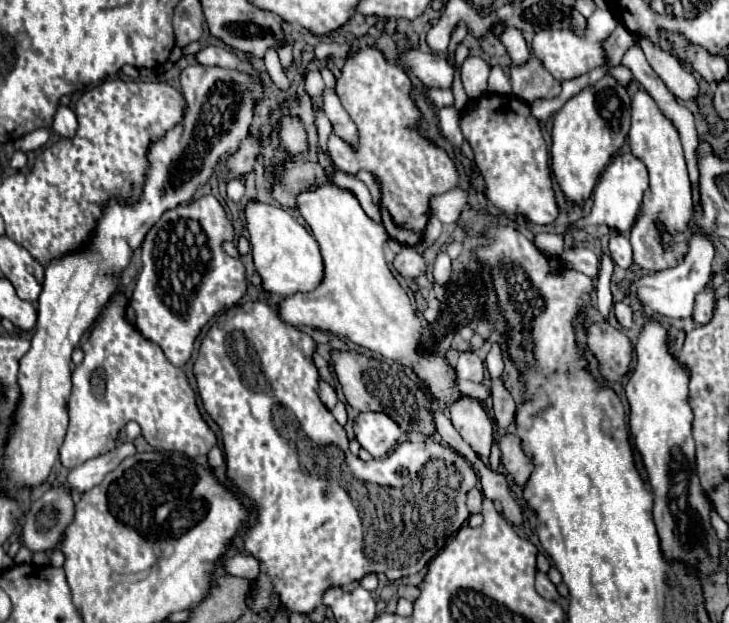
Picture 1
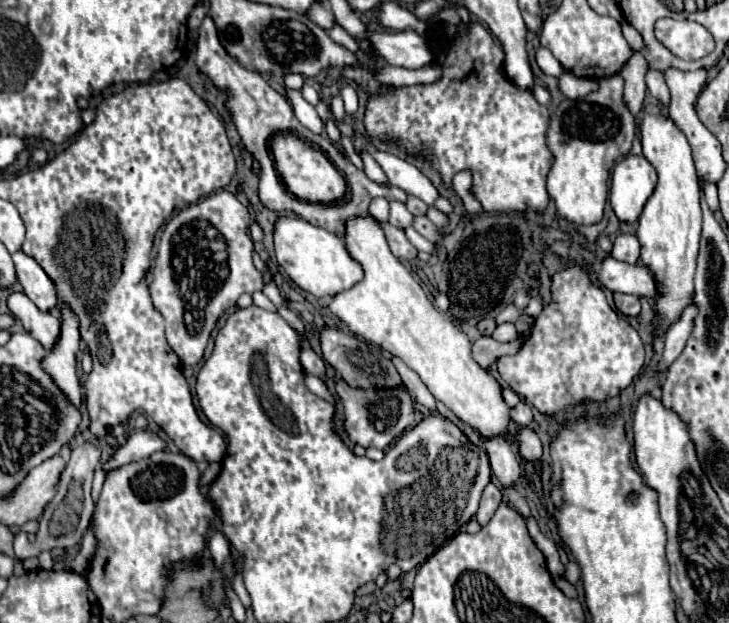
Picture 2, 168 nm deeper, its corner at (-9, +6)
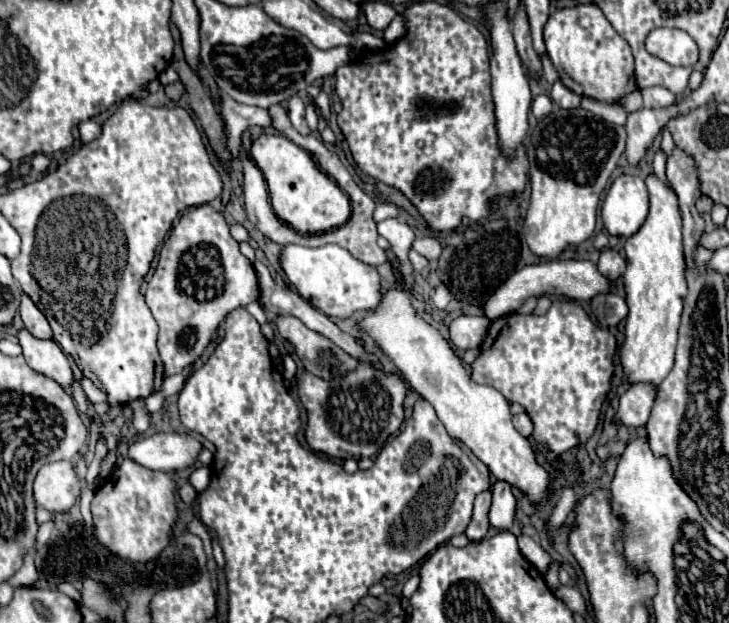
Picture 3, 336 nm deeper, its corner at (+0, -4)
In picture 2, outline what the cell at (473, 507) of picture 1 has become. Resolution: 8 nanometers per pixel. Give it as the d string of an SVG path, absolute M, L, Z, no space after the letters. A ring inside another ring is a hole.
M489 482L489 484L485 486L485 490L483 490L481 504L479 504L479 510L477 510L477 514L475 514L475 518L479 520L479 524L481 524L481 526L483 526L483 524L487 524L487 522L491 520L493 512L495 512L495 510L497 510L497 506L501 504L501 500L503 500L501 490L499 490L493 482Z

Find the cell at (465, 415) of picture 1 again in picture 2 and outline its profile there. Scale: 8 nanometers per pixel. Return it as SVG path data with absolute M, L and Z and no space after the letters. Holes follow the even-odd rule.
M479 436L479 440L489 456L493 474L503 486L513 486L519 478L519 462L513 454L513 446L503 436Z

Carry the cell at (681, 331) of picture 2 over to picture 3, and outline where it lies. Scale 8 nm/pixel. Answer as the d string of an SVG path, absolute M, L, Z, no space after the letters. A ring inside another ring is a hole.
M634 384L620 396L620 406L616 410L614 422L626 428L640 428L648 422L656 388L648 384Z

